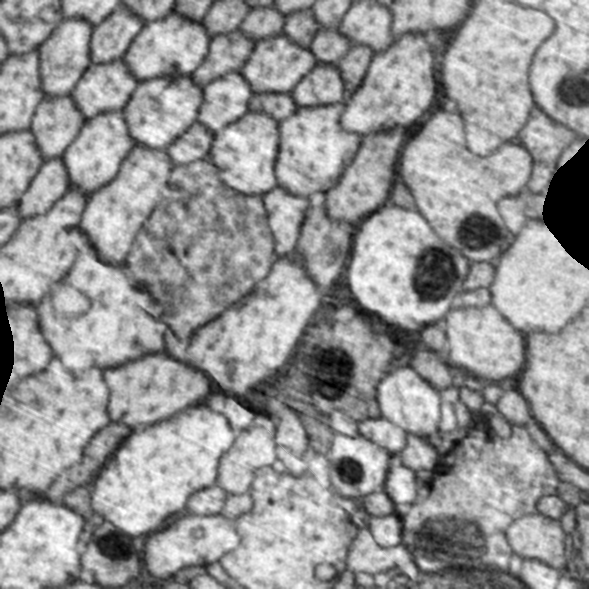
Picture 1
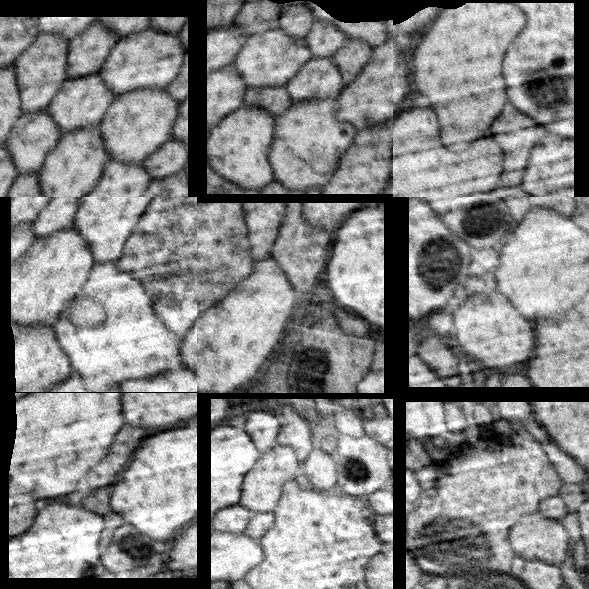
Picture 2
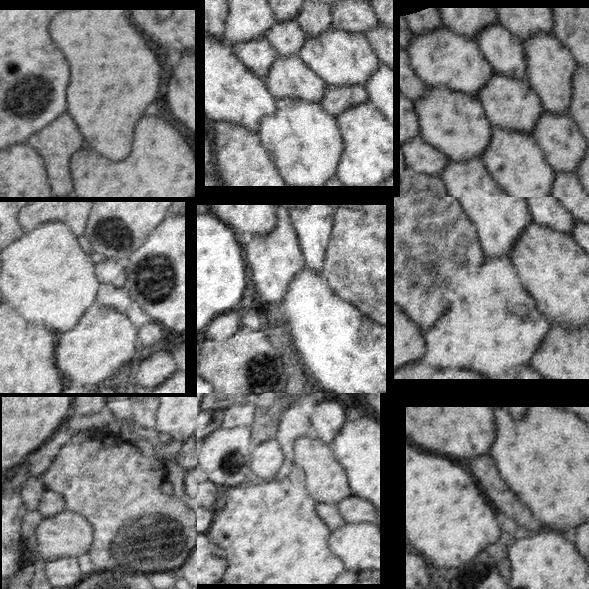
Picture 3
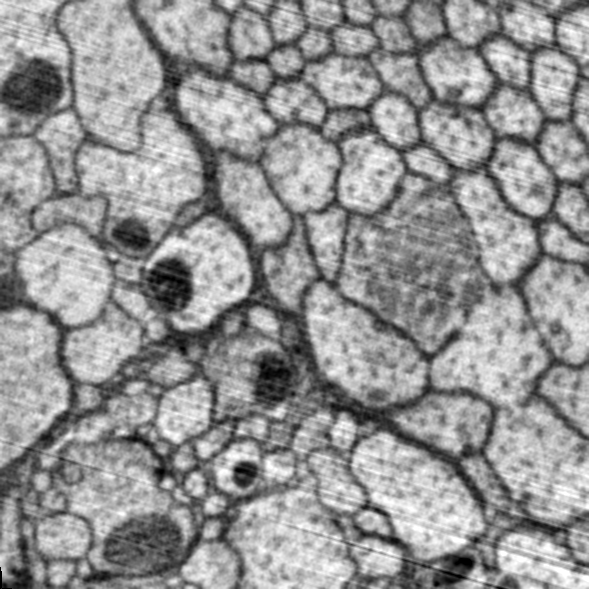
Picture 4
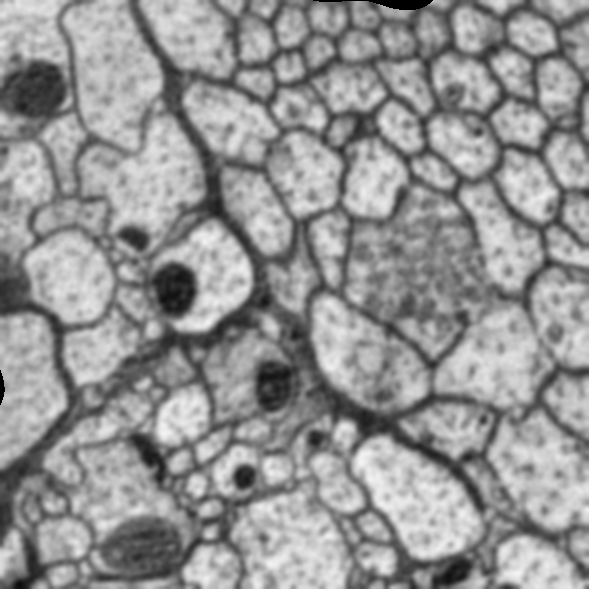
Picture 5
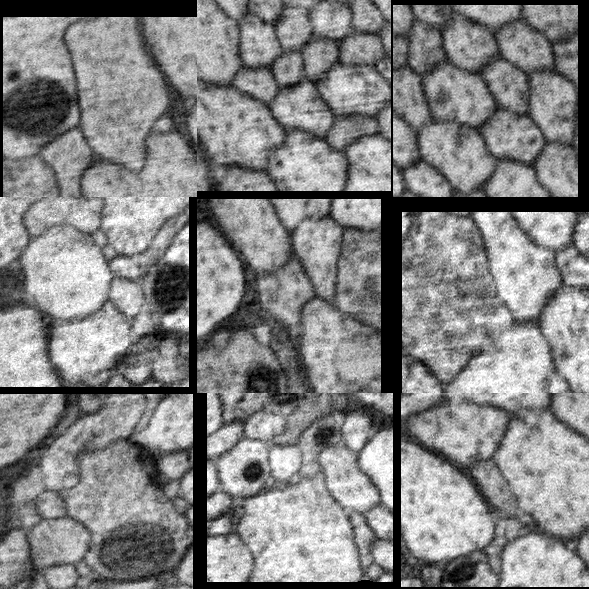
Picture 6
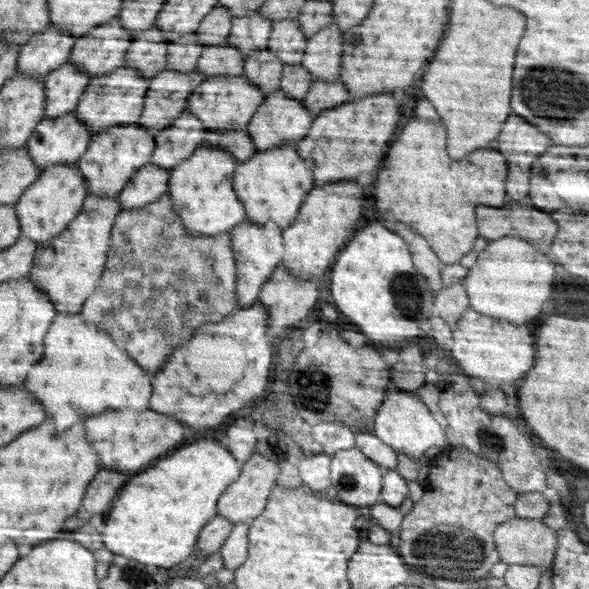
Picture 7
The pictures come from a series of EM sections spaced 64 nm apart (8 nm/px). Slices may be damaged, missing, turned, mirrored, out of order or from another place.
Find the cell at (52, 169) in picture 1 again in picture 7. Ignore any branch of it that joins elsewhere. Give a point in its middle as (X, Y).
(2, 231)

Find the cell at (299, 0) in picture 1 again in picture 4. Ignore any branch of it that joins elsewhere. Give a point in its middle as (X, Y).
(326, 12)

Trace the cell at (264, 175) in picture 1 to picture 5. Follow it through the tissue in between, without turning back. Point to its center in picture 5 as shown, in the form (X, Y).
(377, 176)

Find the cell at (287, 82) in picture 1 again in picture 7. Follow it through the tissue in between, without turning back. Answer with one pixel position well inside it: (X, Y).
(228, 102)

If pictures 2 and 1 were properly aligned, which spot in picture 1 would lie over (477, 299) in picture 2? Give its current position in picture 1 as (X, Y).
(471, 315)

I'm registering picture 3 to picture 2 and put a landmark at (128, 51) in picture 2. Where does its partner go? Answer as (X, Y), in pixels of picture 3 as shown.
(458, 43)

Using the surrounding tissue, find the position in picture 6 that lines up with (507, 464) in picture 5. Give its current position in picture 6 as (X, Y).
(515, 461)

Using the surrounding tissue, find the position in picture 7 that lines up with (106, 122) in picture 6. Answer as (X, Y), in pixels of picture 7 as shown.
(484, 106)

